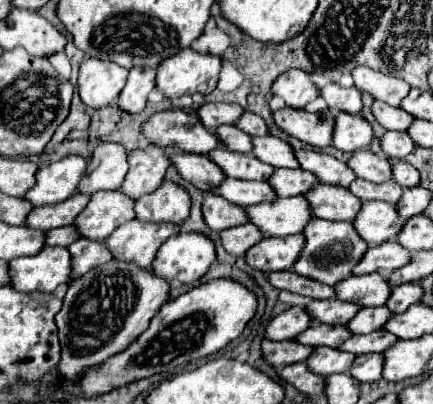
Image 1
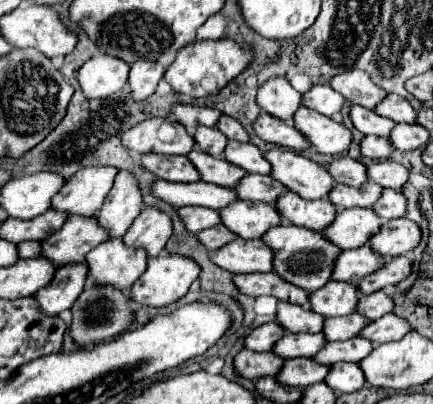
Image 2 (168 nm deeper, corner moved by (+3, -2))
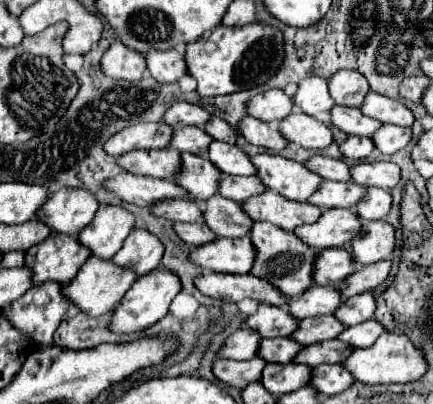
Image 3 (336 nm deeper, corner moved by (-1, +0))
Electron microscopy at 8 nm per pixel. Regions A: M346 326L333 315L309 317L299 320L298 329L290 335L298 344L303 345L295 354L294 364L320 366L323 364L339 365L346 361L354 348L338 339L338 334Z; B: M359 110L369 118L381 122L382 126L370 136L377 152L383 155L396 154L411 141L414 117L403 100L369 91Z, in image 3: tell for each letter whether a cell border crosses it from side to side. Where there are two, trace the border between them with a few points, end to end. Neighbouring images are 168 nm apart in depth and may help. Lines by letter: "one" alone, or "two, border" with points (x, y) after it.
A: two, border (337, 339), (331, 338), (303, 345)
B: two, border (382, 125), (384, 123), (392, 123), (410, 127)

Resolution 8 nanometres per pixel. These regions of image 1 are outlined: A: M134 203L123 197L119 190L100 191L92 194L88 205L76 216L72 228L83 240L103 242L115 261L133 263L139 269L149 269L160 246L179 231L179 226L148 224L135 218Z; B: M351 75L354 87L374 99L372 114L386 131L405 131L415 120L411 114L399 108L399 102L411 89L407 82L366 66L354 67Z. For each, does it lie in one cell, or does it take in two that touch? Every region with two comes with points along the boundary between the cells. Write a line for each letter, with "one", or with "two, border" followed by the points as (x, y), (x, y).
A: two, border (134, 216), (132, 219), (119, 225), (104, 240)
B: two, border (374, 101), (378, 99), (398, 107)

